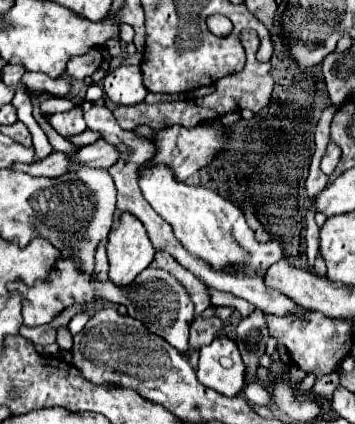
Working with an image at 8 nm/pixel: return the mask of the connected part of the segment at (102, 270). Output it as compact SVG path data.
M102 240L96 248L96 264L94 264L94 278L104 282L108 280L108 258L106 258L106 242Z

